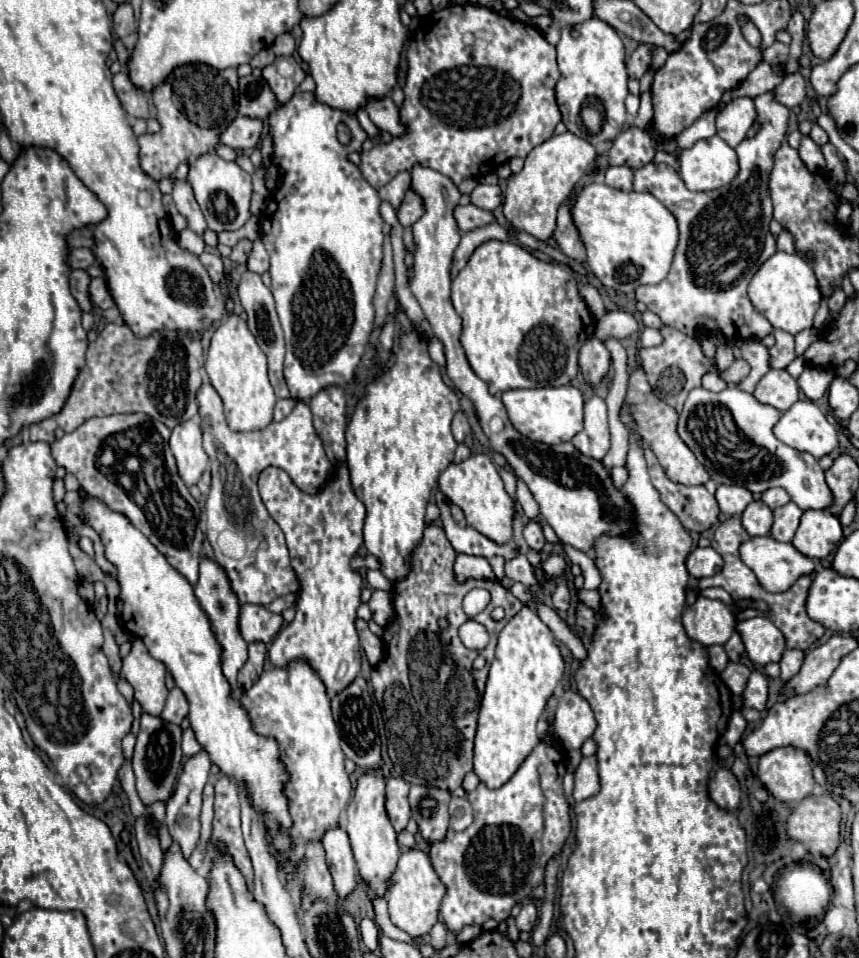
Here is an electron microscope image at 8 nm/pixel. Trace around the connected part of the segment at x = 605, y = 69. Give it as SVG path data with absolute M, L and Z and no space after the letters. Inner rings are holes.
M592 17L580 25L564 27L562 37L556 45L558 49L558 67L562 71L562 77L556 85L556 99L562 111L562 121L566 123L568 131L576 133L578 137L588 139L592 145L598 145L602 141L614 139L626 121L626 109L624 99L628 95L626 81L626 65L624 65L624 43L618 37L618 33L598 17ZM588 99L598 99L598 107L602 107L602 125L598 133L590 133L580 119L582 105L588 103Z

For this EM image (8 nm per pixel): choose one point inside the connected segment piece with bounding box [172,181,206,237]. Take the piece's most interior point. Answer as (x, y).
(183, 197)

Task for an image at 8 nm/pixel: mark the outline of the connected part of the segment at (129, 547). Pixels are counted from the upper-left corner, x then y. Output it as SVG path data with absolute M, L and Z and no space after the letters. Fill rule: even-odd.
M86 497L84 499L84 519L86 523L100 535L104 547L106 547L106 557L118 567L116 579L120 583L120 599L124 601L124 611L120 617L120 623L126 631L130 631L132 635L140 637L144 641L144 645L148 647L150 655L158 661L162 661L166 665L166 669L174 675L176 685L186 693L188 703L190 703L190 725L196 733L196 739L202 743L202 747L208 751L212 763L216 763L224 775L232 777L236 783L244 785L250 791L250 799L252 805L260 811L264 811L266 815L266 827L270 827L274 833L274 847L282 853L290 847L290 837L286 835L286 827L290 827L292 819L288 815L288 801L282 793L284 789L284 781L288 779L288 773L280 761L278 755L278 743L274 739L268 737L260 737L252 731L252 723L248 713L242 709L240 703L236 703L230 697L230 685L226 681L226 677L222 675L222 649L210 629L210 621L206 617L206 613L200 609L192 585L176 571L168 565L168 561L164 559L164 555L138 531L134 529L134 525L116 511L110 511L102 501Z

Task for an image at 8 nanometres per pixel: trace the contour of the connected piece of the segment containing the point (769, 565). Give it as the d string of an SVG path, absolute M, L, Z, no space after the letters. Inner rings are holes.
M752 537L740 547L740 555L742 561L756 573L760 585L764 585L764 589L770 593L788 591L802 575L810 575L812 571L816 571L814 559L804 557L792 543L780 543L772 537Z

